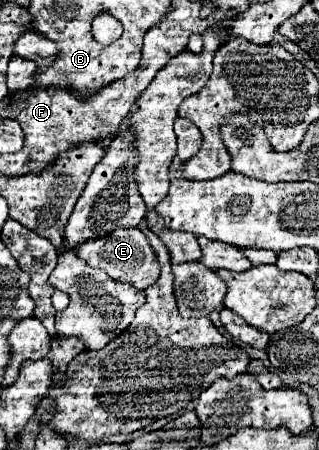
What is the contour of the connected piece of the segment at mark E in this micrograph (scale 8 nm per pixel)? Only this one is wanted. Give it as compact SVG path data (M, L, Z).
M138 227L116 229L106 237L88 239L88 241L76 245L74 251L86 265L90 265L94 269L104 269L110 275L110 279L114 279L118 283L130 283L132 287L136 287L140 291L154 285L160 277L160 263L154 255L154 249L150 247L146 235Z

